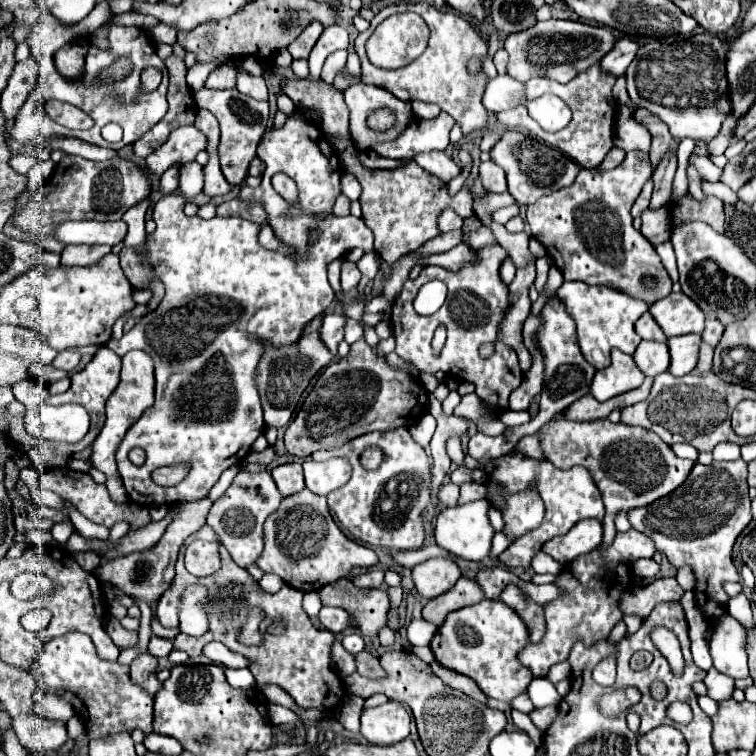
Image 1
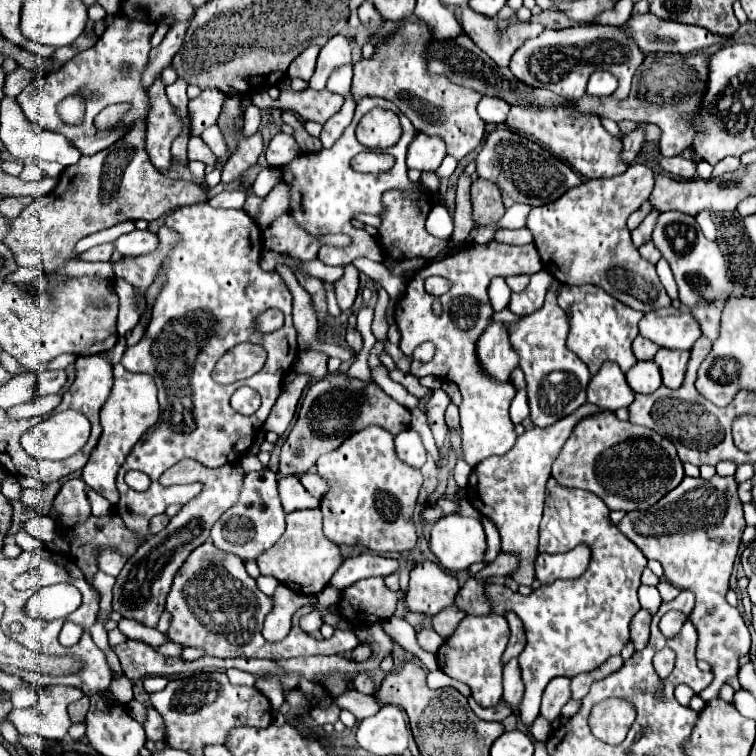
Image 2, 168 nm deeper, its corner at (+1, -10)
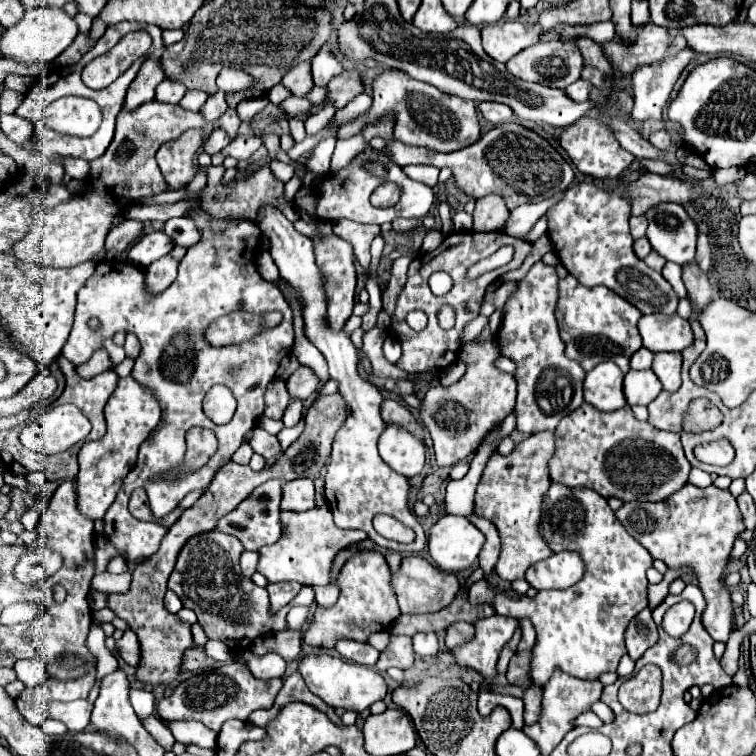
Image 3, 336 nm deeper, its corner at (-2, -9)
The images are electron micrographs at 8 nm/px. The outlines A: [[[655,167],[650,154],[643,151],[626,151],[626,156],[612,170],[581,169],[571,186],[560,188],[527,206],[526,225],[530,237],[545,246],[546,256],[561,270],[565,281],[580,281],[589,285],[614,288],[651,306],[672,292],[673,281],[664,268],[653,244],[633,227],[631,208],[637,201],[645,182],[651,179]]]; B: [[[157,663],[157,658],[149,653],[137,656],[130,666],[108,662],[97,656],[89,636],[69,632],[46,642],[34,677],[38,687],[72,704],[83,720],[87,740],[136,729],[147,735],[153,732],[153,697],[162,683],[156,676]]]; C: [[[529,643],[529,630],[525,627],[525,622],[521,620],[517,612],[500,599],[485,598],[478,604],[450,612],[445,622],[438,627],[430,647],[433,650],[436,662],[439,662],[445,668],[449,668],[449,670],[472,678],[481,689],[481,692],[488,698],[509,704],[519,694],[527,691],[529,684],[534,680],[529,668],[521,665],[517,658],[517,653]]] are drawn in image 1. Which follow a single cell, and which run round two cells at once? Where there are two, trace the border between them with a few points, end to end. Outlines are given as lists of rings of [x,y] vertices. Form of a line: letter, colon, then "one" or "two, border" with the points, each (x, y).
A: one
B: two, border (128, 666), (130, 679), (153, 695)
C: one

